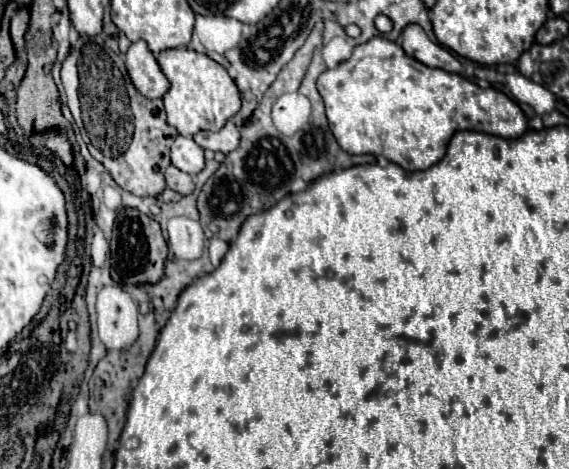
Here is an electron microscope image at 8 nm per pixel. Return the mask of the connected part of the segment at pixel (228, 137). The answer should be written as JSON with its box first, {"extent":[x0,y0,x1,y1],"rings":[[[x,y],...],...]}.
{"extent":[194,120,240,152],"rings":[[[232,120],[226,122],[226,126],[218,132],[198,132],[194,136],[196,144],[200,148],[206,148],[206,150],[212,150],[212,152],[232,152],[238,148],[238,142],[240,142],[240,132],[236,128],[236,124]]]}

